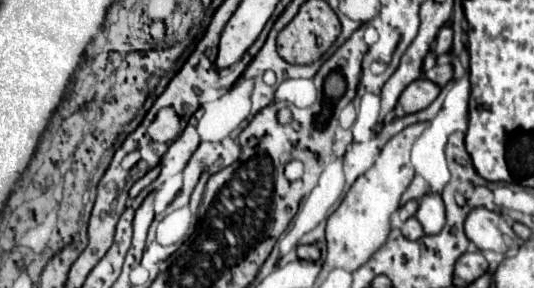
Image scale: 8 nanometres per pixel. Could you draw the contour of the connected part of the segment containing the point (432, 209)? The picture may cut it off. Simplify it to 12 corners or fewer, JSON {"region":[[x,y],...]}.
{"region":[[440,194],[418,200],[418,222],[426,234],[436,234],[446,224]]}

